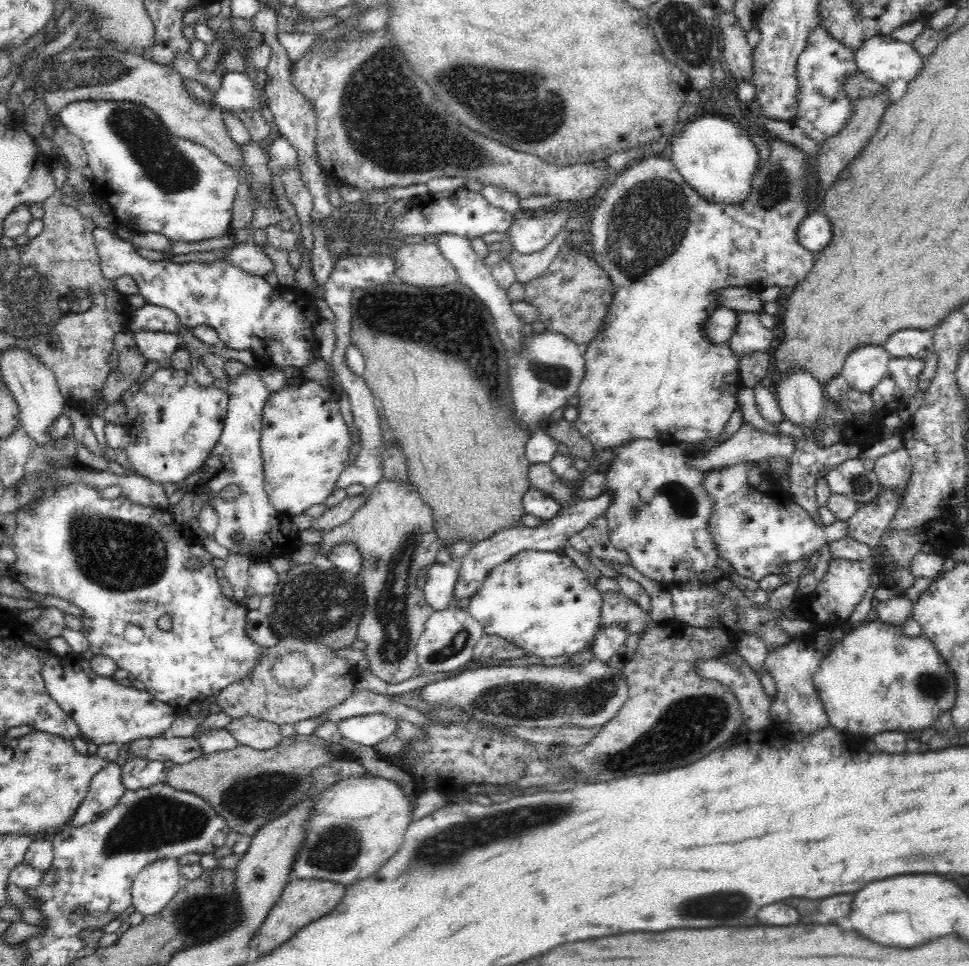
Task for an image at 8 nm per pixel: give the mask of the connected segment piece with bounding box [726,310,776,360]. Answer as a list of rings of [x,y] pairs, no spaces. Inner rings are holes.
[[[738,310],[734,313],[736,313],[736,328],[726,343],[738,360],[751,352],[767,350],[776,332],[773,329],[766,329],[760,323],[758,319],[760,314],[747,310]]]

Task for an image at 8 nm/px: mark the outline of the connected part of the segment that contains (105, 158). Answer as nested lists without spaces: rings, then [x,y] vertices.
[[[72,101],[63,106],[57,121],[82,142],[92,169],[92,192],[102,196],[120,225],[133,233],[154,232],[166,238],[196,242],[230,233],[232,202],[238,190],[238,172],[210,149],[182,139],[164,128],[164,123],[146,106],[130,101]]]

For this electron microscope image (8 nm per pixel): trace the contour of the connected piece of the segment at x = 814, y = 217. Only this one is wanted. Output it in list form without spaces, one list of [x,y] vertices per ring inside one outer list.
[[[822,212],[808,214],[796,228],[797,242],[808,252],[822,252],[830,242],[830,222]]]

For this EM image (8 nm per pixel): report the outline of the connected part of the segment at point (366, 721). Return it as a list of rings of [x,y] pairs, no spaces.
[[[366,714],[342,721],[337,727],[341,735],[356,744],[371,746],[395,735],[398,723],[388,715]]]

